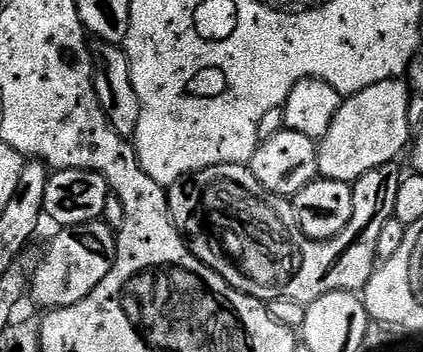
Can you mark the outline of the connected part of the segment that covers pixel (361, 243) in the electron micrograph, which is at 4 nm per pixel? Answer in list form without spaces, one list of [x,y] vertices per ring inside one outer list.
[[[398,161],[381,164],[381,168],[373,168],[373,172],[354,183],[353,216],[343,231],[329,240],[312,240],[305,236],[295,215],[292,199],[269,192],[269,188],[265,188],[246,165],[221,164],[195,174],[186,174],[170,186],[167,199],[171,217],[187,239],[191,251],[233,288],[268,304],[276,298],[310,304],[329,292],[362,291],[373,276],[377,265],[377,240],[381,237],[381,228],[385,228],[389,219],[395,216],[397,188],[401,188],[405,177],[405,170],[399,165]]]

